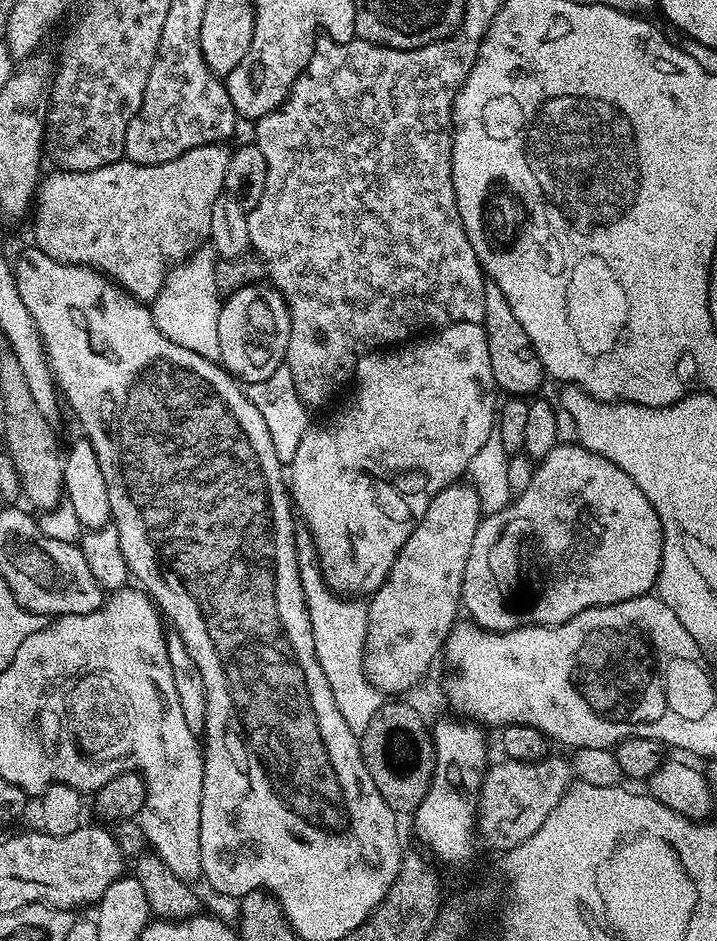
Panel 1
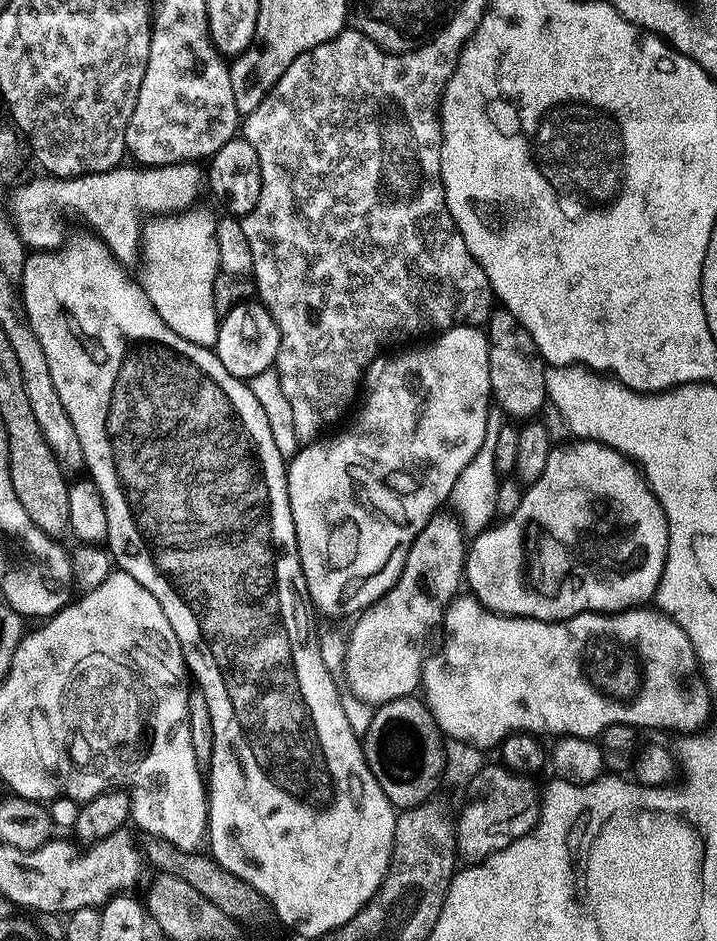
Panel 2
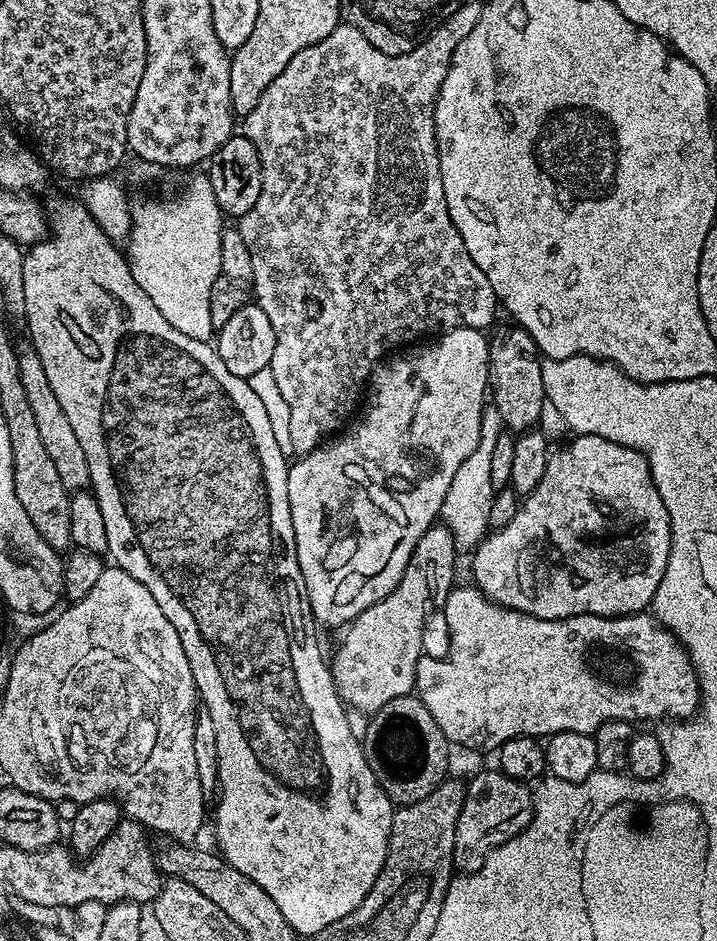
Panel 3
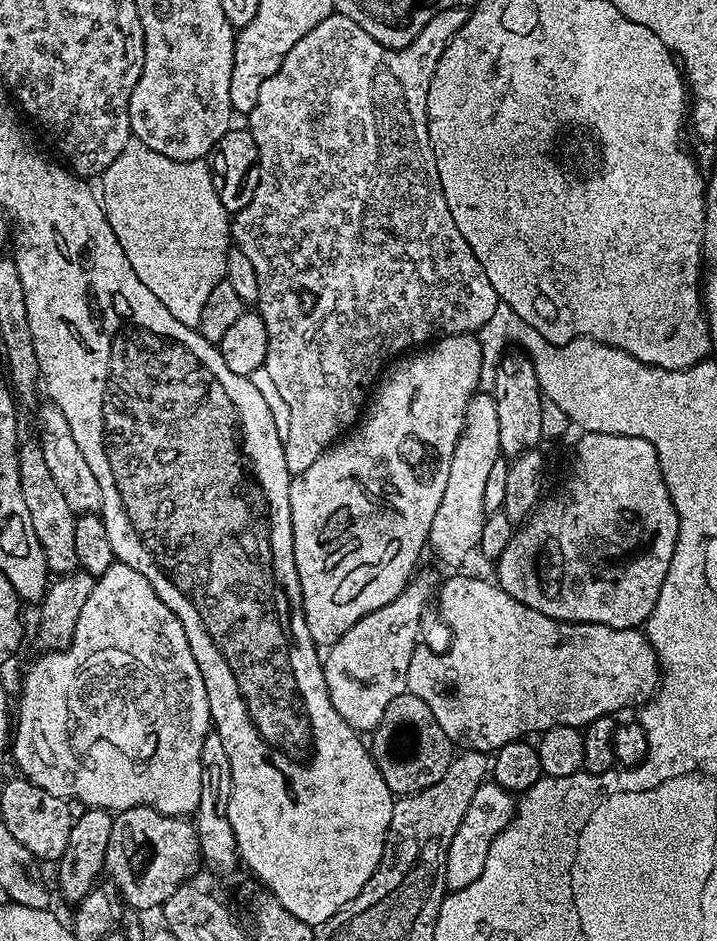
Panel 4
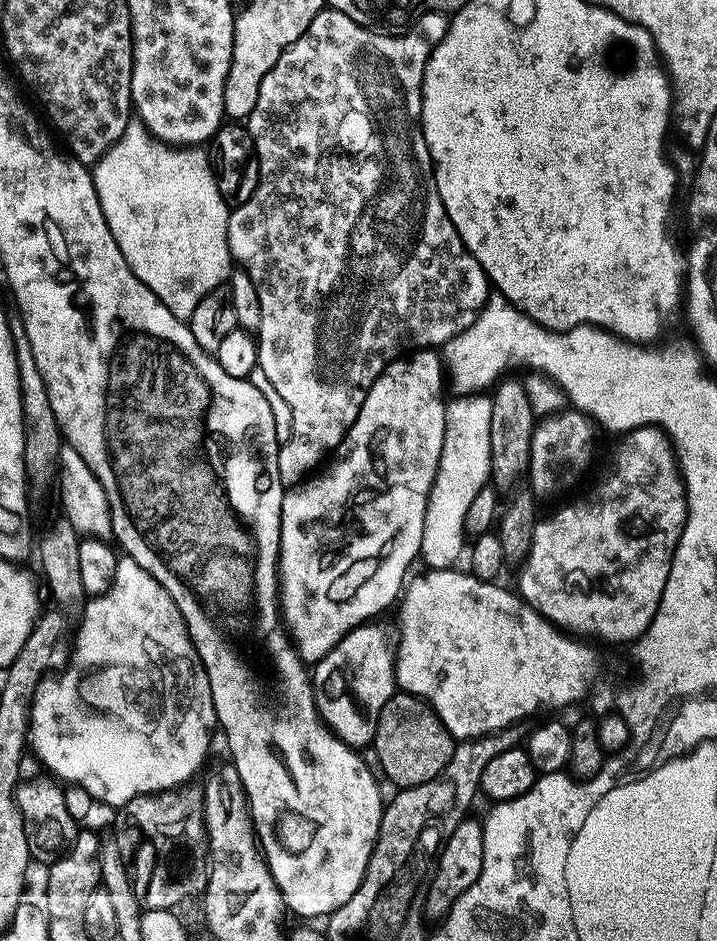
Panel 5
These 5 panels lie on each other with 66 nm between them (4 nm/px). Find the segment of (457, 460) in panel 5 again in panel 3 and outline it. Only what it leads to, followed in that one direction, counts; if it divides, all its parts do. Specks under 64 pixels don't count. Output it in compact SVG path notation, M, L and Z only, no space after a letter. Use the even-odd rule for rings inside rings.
M494 406L485 407L478 444L474 446L470 456L462 462L462 466L458 466L458 474L454 474L454 482L450 482L450 490L446 490L439 519L444 527L450 530L457 549L475 549L476 545L489 535L490 506L494 495L490 482L490 462L494 458L494 442L498 442L501 431L498 410Z

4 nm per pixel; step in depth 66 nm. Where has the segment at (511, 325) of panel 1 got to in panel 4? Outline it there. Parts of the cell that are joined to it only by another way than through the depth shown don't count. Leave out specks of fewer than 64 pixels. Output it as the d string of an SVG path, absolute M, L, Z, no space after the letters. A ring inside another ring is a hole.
M512 350L501 356L490 391L494 406L498 406L498 446L501 457L511 458L531 448L540 448L540 440L545 439L542 430L545 397L540 391L538 374L534 370L532 359L520 350Z

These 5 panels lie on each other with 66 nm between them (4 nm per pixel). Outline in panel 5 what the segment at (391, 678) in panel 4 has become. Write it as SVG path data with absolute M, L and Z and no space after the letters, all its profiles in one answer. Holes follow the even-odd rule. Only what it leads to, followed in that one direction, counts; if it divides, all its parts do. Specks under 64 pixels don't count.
M376 622L361 624L343 636L334 650L315 661L310 675L316 708L325 724L351 748L360 750L363 744L371 745L376 738L382 706L398 691L394 644L388 641L387 634Z

